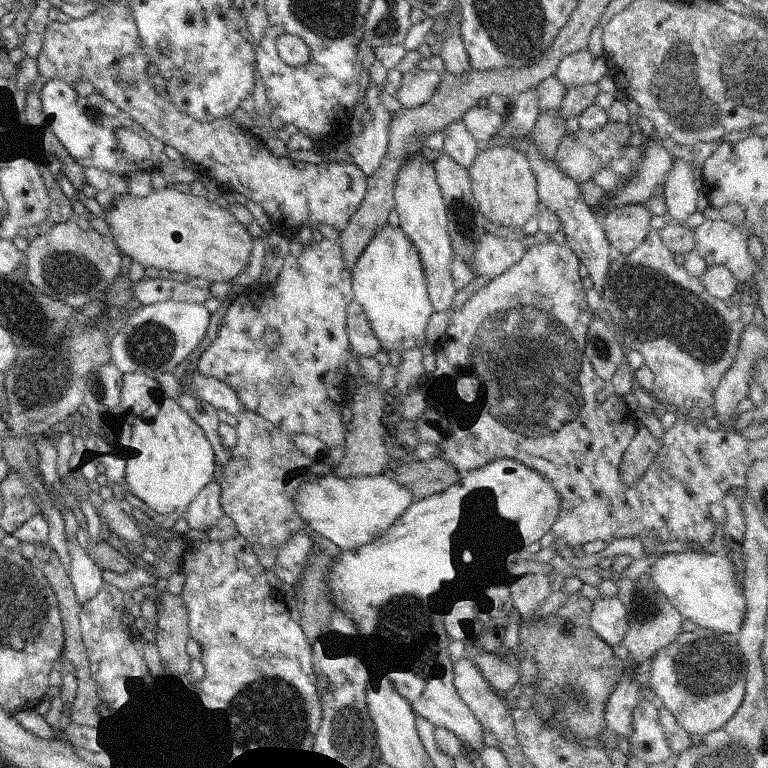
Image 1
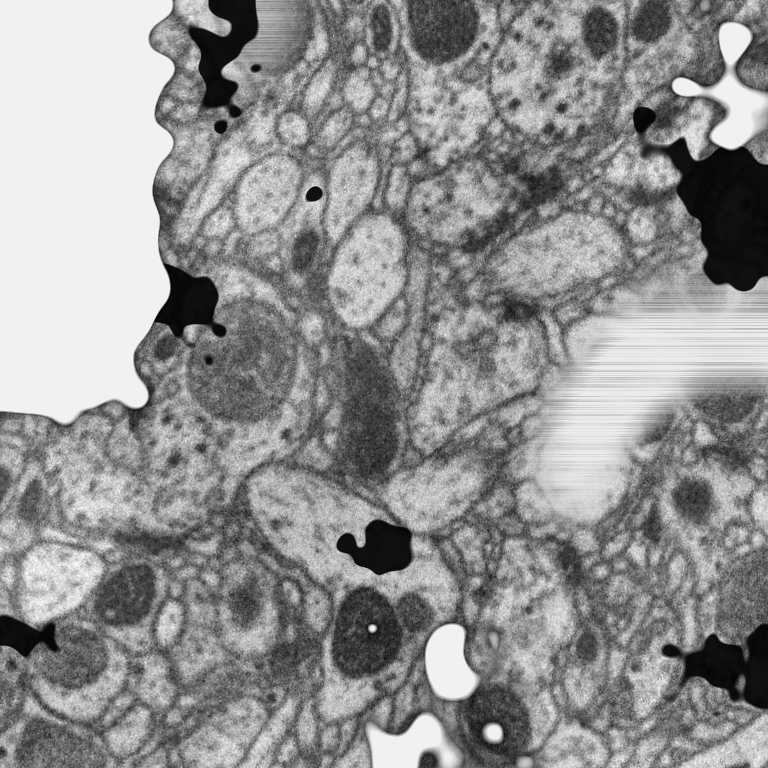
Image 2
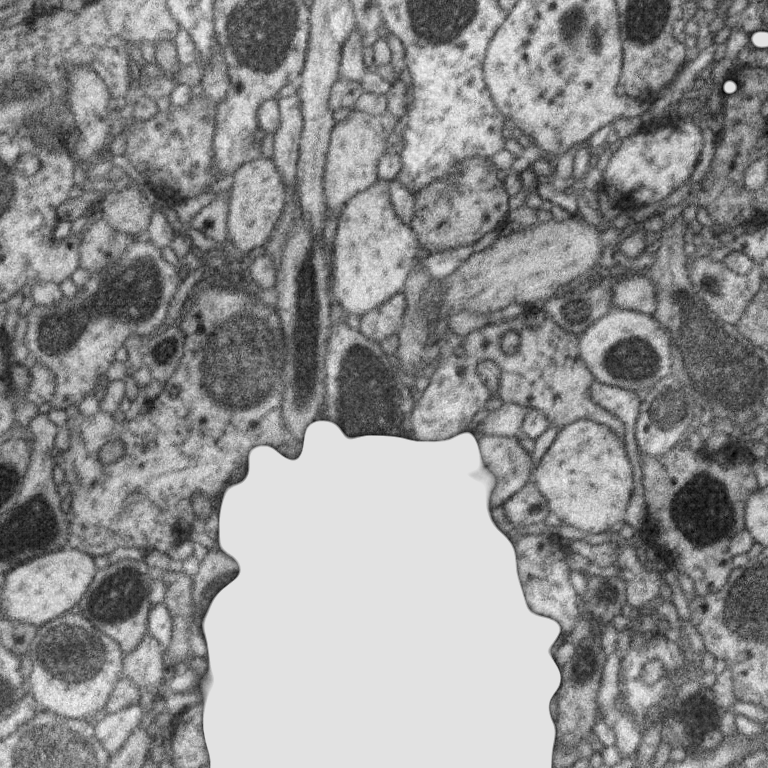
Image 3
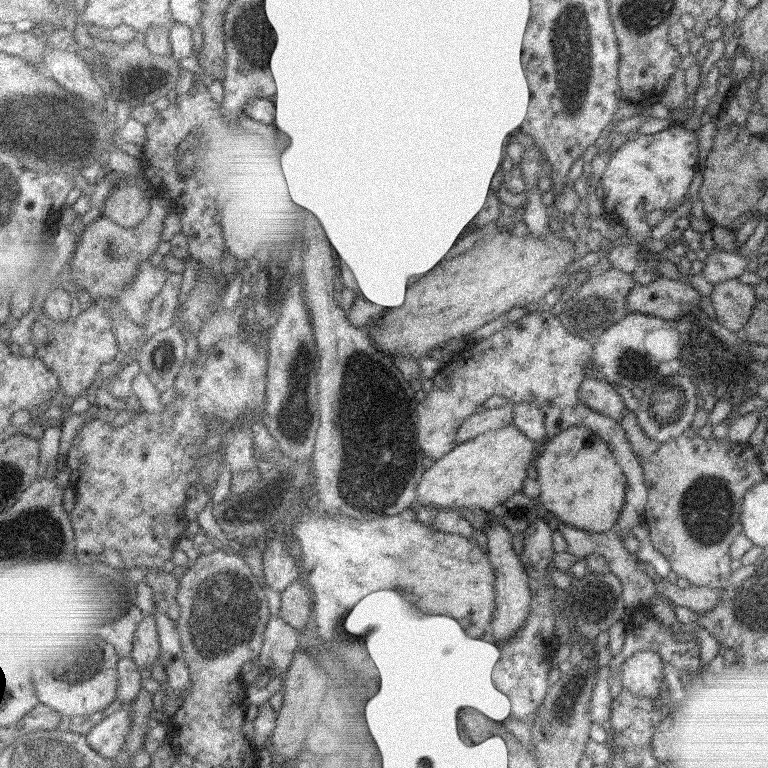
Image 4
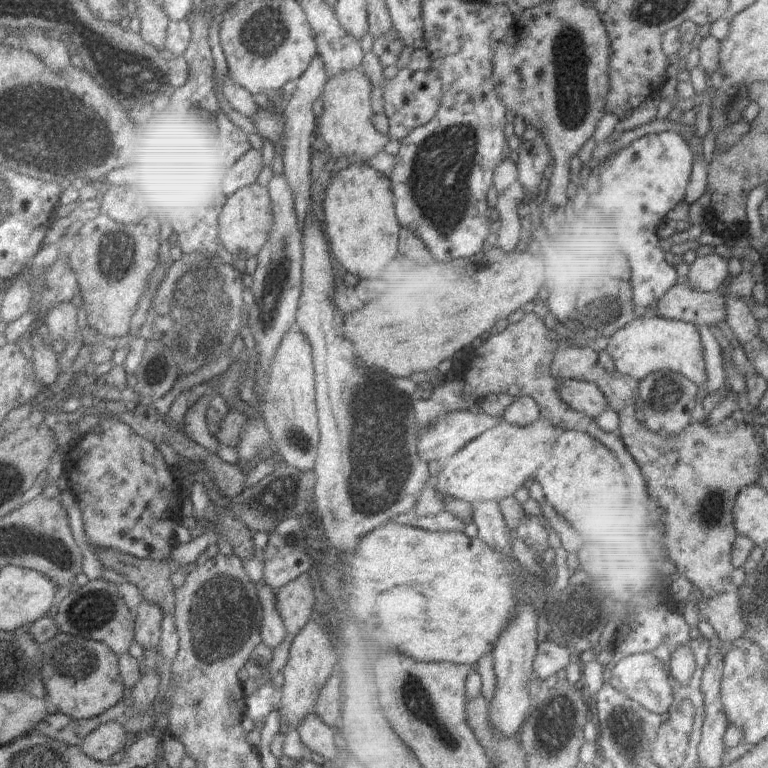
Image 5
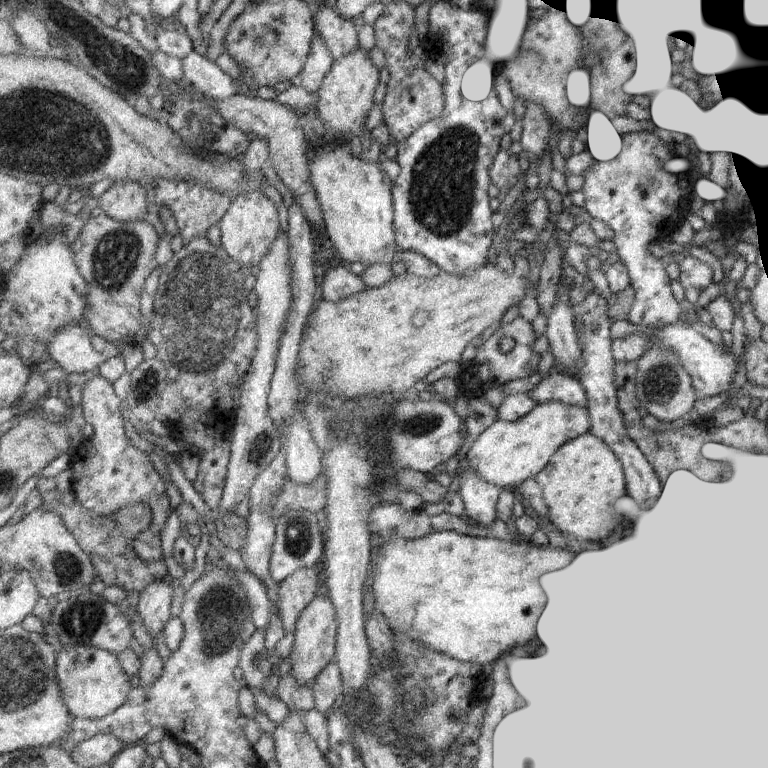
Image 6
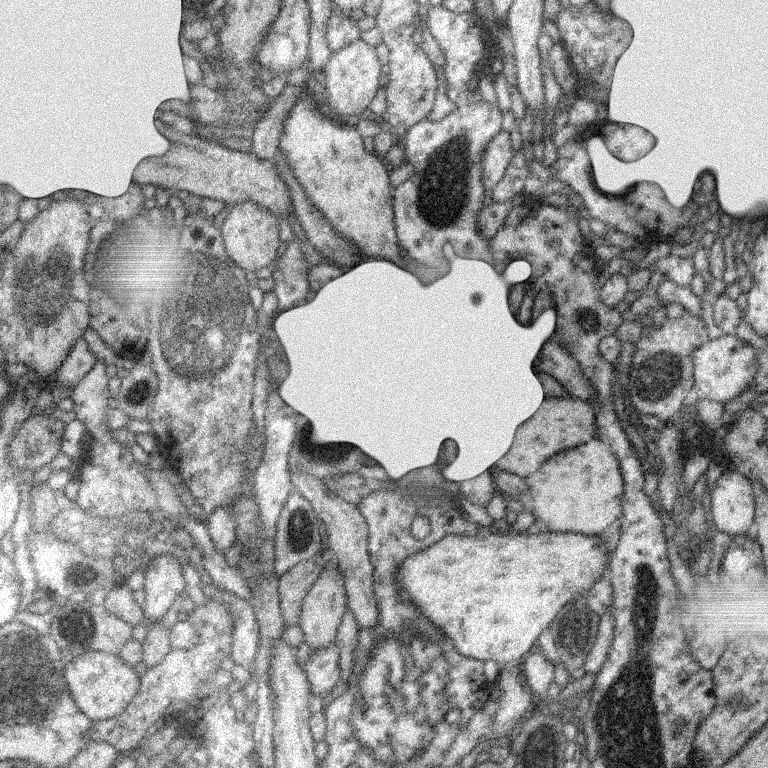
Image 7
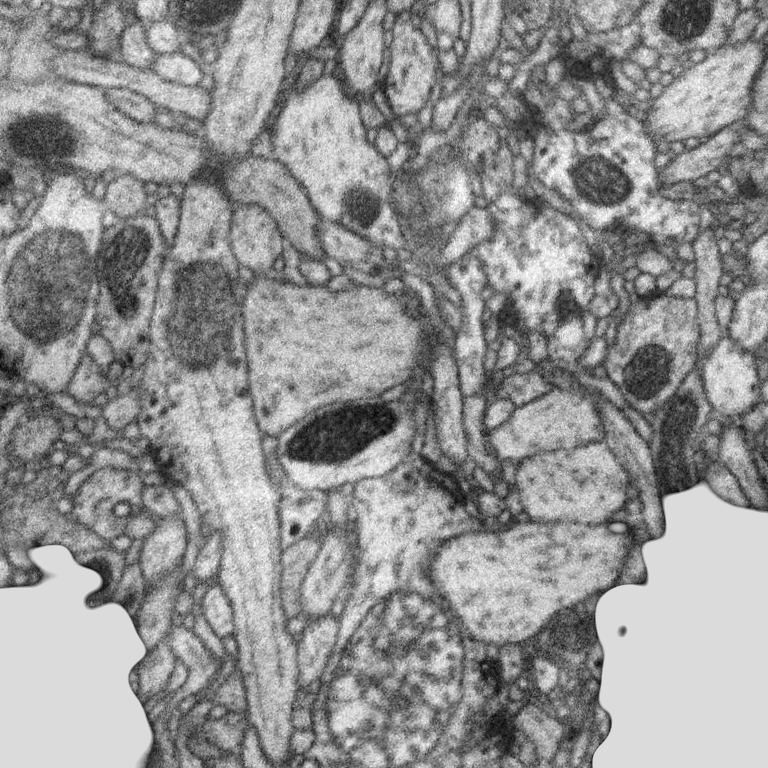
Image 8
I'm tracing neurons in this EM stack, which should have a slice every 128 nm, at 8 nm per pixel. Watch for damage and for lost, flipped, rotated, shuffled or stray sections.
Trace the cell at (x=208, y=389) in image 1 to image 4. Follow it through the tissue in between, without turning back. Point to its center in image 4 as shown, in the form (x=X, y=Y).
(x=480, y=423)

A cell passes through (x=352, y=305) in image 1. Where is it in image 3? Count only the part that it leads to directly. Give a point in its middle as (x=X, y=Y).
(x=381, y=323)

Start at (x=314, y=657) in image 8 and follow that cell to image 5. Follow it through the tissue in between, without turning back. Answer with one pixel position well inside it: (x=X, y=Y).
(x=329, y=709)

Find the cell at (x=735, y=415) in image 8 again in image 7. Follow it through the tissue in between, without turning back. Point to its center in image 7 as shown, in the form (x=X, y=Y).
(x=724, y=367)

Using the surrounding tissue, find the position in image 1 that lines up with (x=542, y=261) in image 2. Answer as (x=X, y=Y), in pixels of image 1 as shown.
(x=221, y=249)

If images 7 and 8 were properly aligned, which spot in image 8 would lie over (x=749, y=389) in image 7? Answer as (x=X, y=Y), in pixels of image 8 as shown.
(x=743, y=386)

